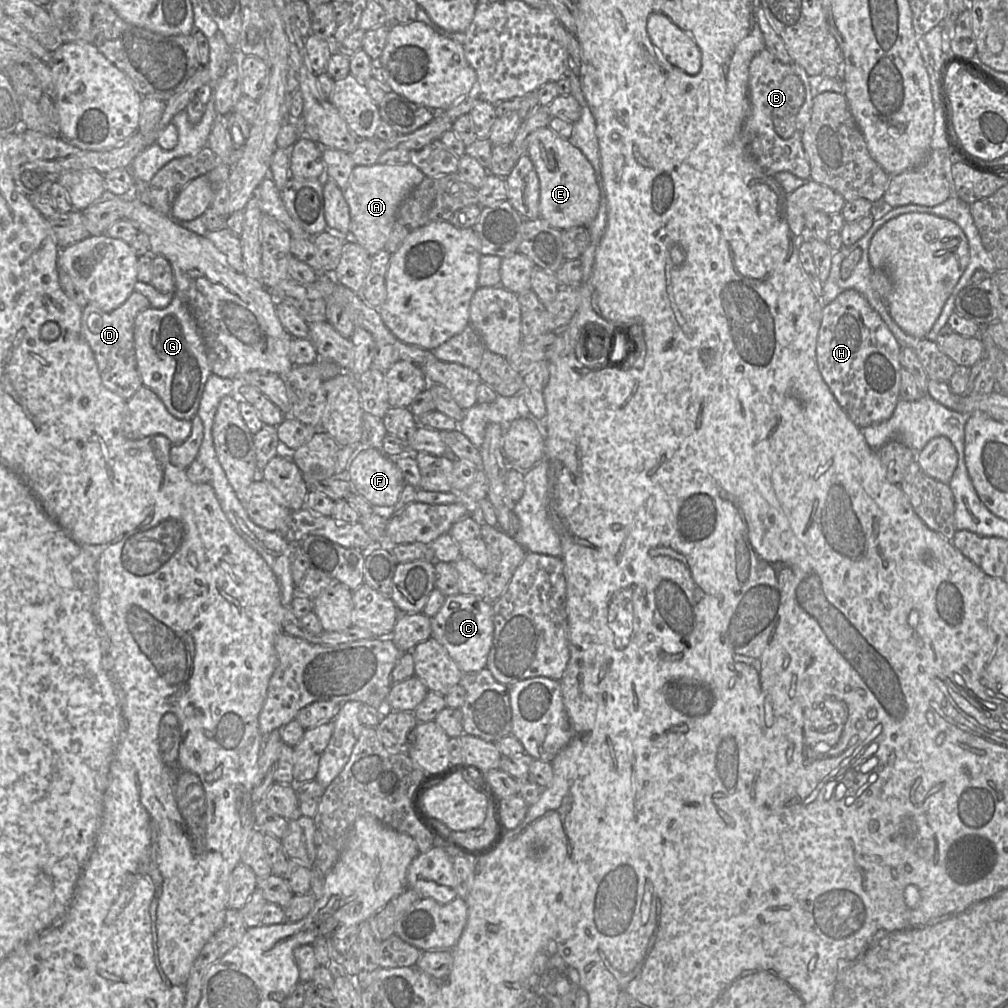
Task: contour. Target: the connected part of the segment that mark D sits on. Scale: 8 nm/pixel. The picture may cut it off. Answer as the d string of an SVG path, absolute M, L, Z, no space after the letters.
M132 292L126 301L111 312L87 304L82 309L81 333L93 351L103 385L128 401L141 387L134 345L134 321L136 316L150 307L149 300L138 292Z

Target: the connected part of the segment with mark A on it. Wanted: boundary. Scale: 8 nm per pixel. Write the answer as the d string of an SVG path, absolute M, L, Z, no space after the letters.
M378 162L371 166L355 166L349 184L343 191L350 210L350 238L360 244L372 257L384 251L401 203L425 178L423 172L411 163Z

